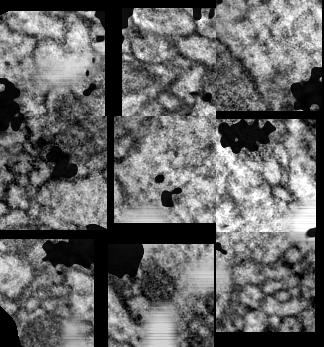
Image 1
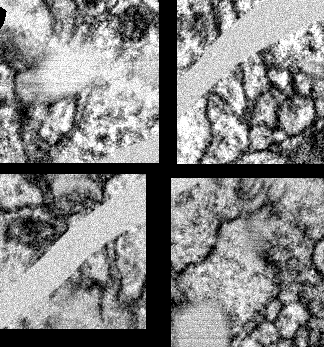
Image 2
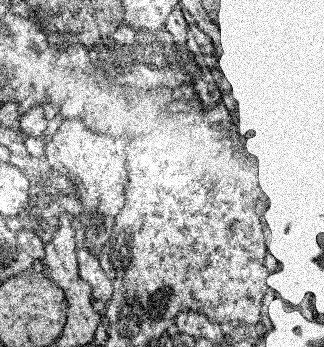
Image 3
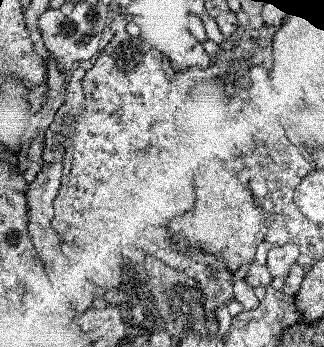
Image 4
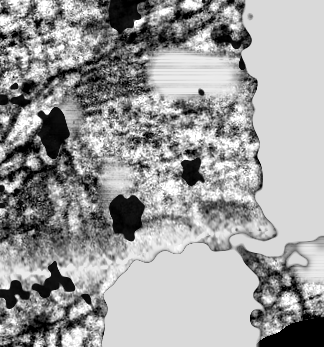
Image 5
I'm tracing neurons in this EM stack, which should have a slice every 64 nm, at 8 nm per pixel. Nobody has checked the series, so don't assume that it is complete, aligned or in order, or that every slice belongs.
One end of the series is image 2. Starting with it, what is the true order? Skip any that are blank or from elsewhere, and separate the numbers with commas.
2, 4, 5, 3, 1

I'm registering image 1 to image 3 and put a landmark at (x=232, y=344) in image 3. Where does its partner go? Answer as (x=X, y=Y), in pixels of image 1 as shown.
(x=291, y=268)

